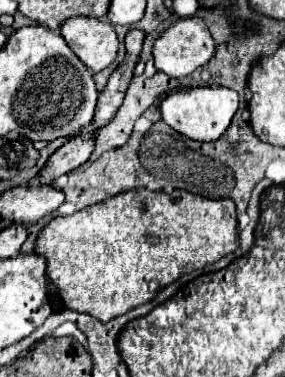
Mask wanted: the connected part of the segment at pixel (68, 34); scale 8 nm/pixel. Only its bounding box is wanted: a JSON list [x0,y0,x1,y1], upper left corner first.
[60,17,118,73]

